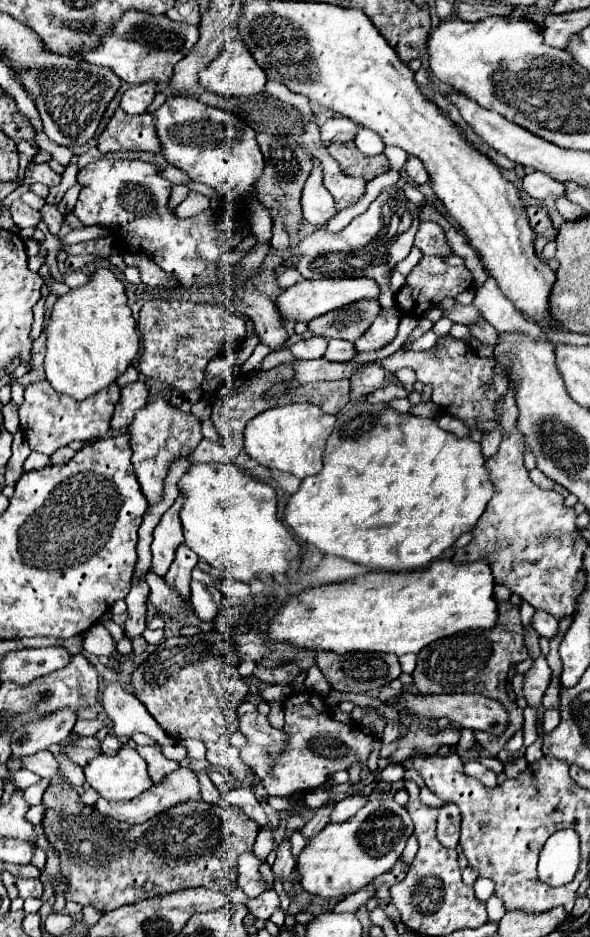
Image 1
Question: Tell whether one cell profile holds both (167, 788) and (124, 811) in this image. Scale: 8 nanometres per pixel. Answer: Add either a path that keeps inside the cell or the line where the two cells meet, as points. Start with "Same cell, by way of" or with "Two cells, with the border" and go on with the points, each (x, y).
Same cell, by way of (161, 807)

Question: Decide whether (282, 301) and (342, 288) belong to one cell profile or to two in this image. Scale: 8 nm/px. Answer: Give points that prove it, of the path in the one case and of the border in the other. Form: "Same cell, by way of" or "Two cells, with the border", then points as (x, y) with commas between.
Same cell, by way of (313, 301)

